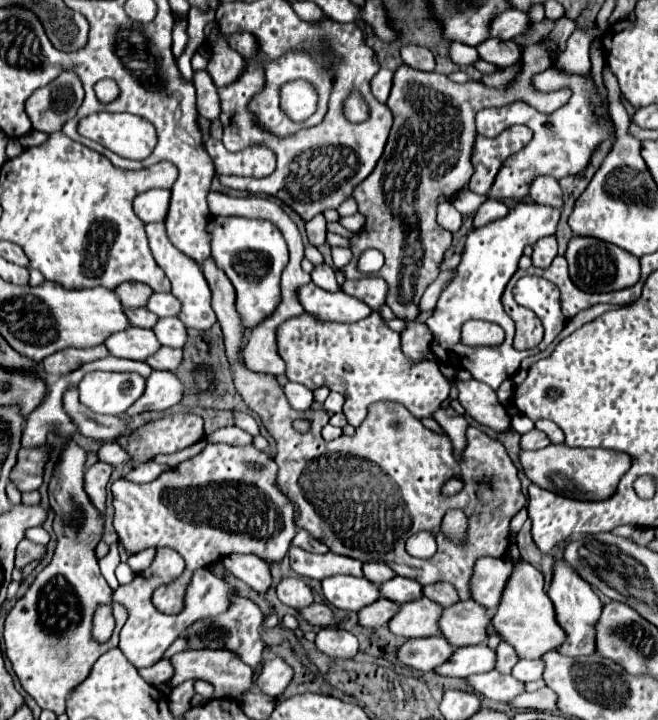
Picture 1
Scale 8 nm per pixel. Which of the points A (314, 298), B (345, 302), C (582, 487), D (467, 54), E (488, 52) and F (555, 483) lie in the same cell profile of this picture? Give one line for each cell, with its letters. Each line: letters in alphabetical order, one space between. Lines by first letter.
A B
C F
D
E

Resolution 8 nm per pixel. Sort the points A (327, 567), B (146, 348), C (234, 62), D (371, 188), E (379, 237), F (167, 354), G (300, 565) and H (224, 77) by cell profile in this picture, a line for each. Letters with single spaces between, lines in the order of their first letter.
A G
B
C H
D E
F

